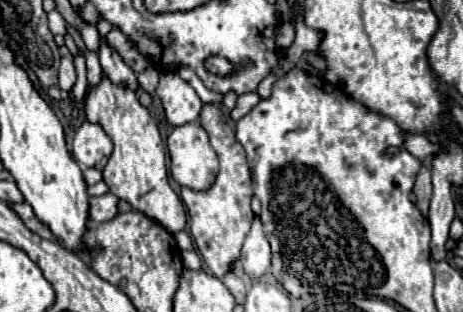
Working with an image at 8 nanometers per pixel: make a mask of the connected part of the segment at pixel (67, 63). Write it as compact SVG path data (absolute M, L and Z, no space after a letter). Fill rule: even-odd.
M63 45L59 47L61 49L61 67L59 67L59 87L63 91L71 91L73 85L75 85L75 65L73 65L73 55L69 53L69 49Z

